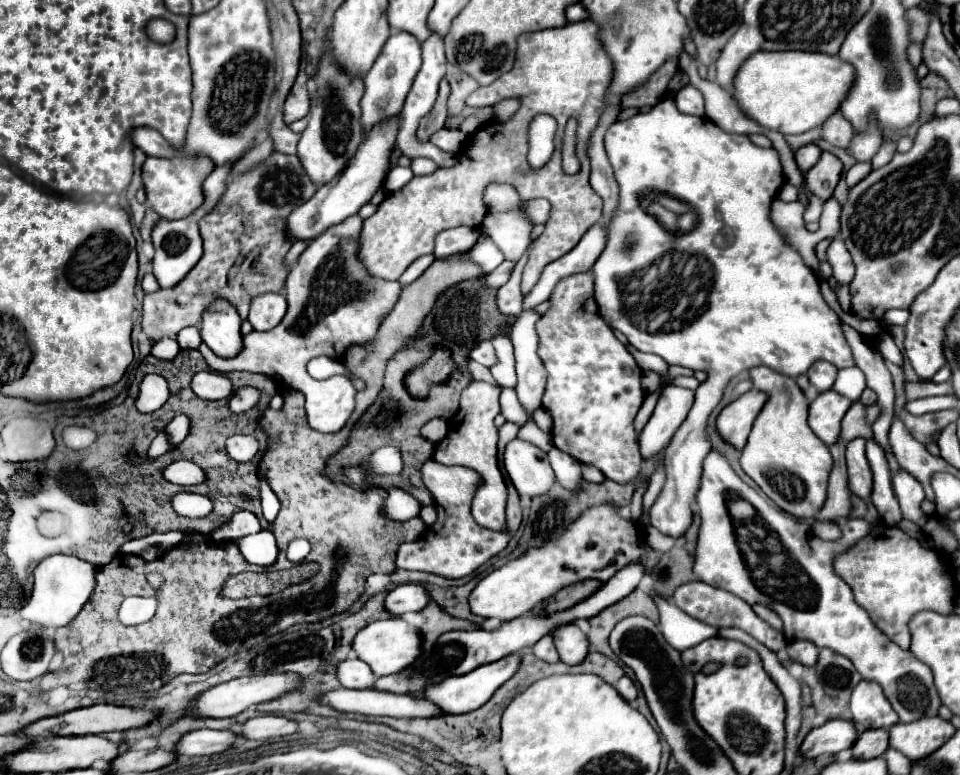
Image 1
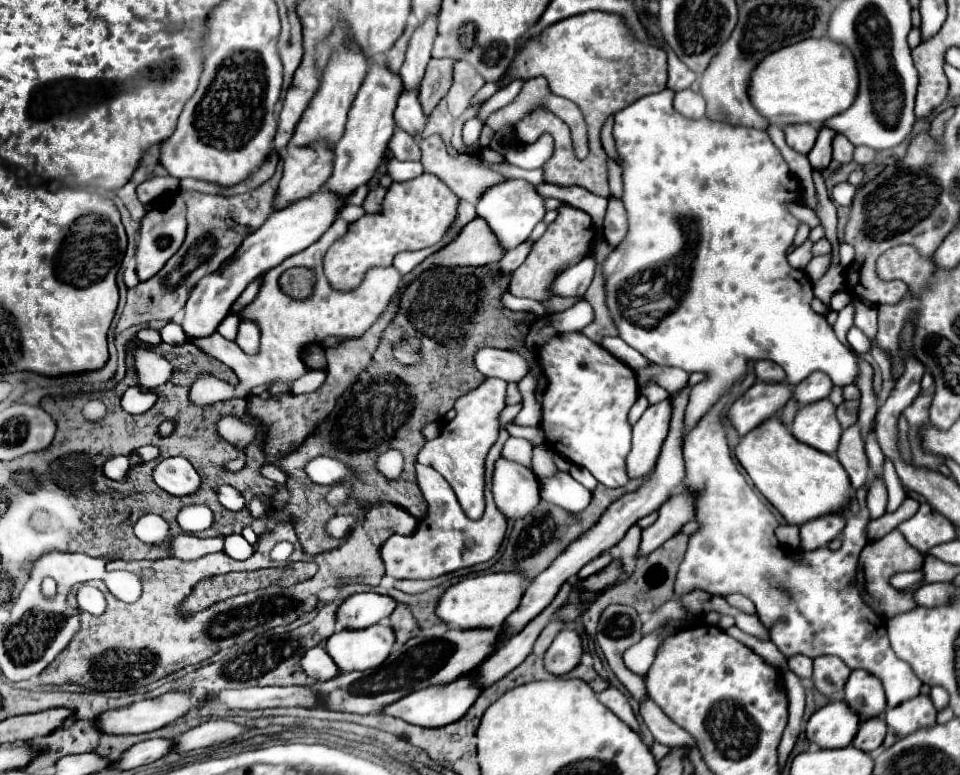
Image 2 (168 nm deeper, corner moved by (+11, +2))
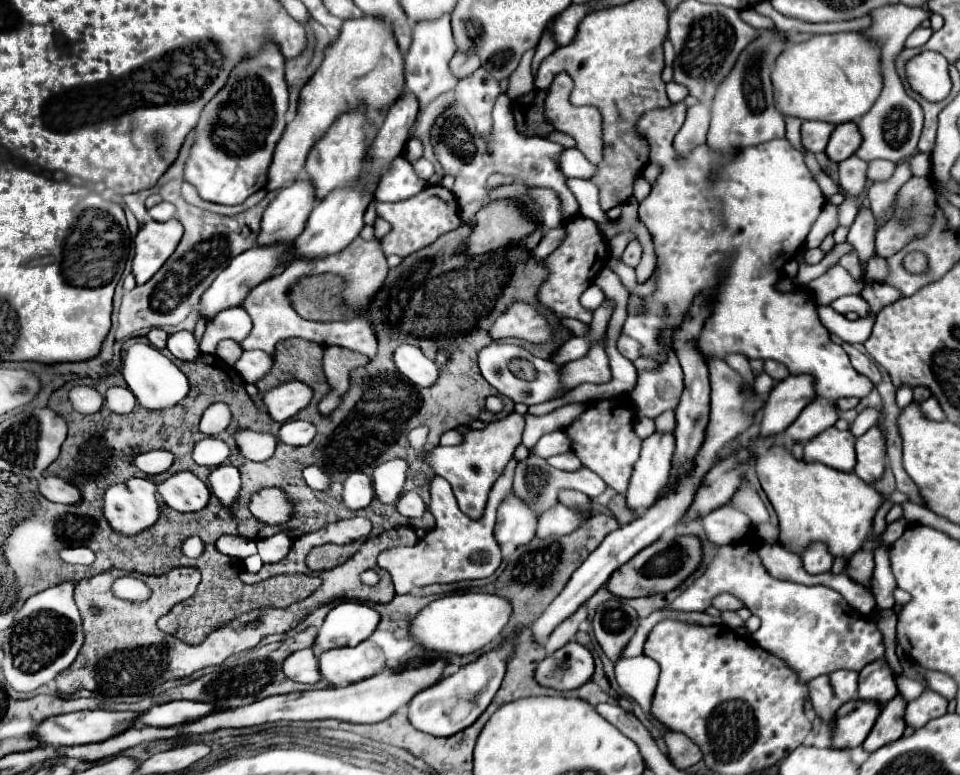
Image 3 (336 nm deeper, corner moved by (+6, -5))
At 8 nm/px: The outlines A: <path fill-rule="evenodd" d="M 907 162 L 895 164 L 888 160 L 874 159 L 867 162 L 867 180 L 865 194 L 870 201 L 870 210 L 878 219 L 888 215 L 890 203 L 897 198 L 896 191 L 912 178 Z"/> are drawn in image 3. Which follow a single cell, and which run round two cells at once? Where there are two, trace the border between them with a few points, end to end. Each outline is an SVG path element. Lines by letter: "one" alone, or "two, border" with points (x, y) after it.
A: two, border (897, 164), (893, 173), (887, 178), (868, 183)

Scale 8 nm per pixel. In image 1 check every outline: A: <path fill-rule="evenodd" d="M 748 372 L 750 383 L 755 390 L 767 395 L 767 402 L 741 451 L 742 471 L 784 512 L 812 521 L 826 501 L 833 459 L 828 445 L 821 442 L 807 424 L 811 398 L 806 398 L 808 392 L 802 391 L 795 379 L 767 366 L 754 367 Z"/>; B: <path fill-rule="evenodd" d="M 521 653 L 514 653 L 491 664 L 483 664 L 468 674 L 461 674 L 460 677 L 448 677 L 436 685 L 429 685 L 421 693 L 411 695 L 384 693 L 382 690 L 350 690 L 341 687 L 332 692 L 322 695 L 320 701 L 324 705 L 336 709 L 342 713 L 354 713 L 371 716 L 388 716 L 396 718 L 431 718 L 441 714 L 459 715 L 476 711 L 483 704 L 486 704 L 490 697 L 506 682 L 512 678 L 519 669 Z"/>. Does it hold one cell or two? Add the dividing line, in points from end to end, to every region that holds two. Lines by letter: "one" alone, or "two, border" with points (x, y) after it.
A: one
B: two, border (410, 695), (425, 698), (432, 702), (442, 713)

